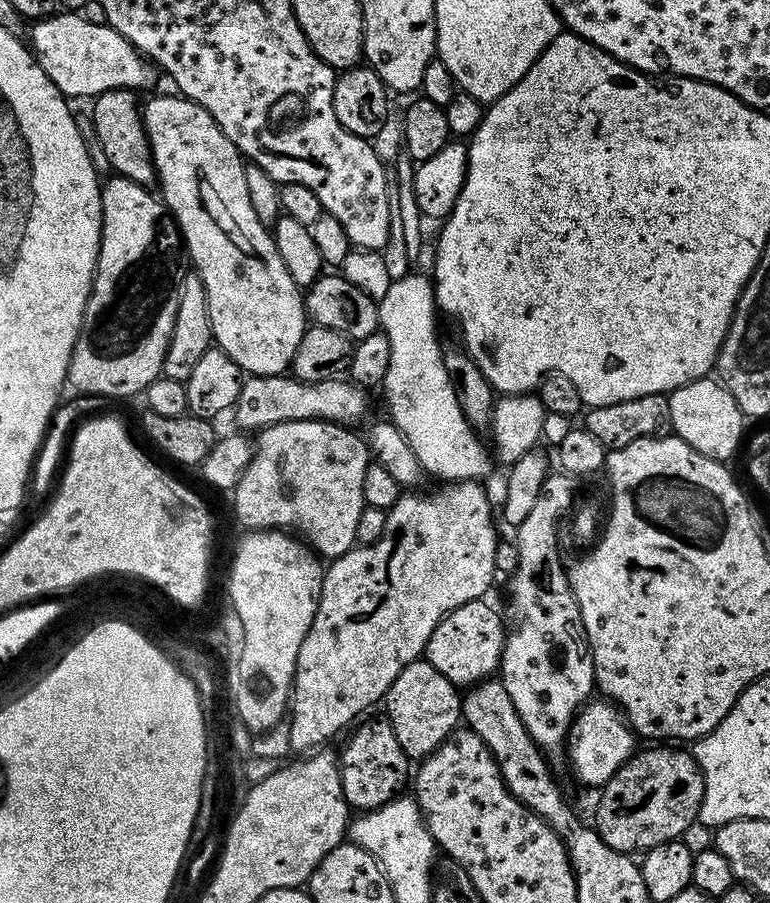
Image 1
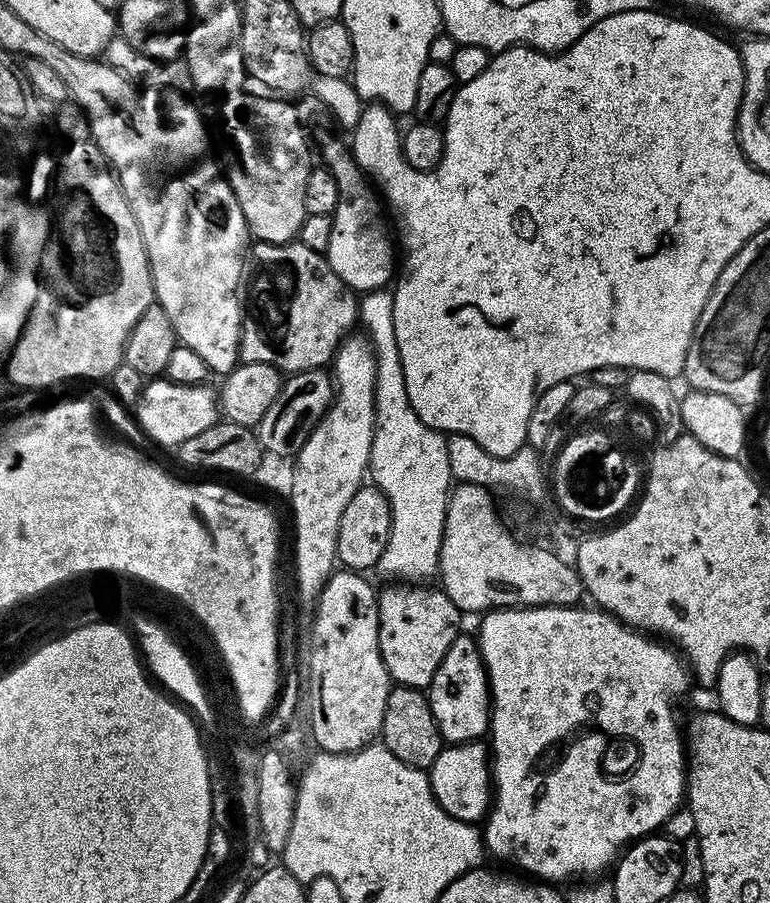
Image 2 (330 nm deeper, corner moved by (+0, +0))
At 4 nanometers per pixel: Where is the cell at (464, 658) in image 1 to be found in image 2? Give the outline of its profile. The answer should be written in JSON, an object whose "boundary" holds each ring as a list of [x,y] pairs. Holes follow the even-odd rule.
{"boundary":[[[464,634],[457,635],[456,641],[446,650],[446,658],[442,658],[442,666],[434,670],[434,678],[428,683],[426,695],[430,702],[430,710],[434,714],[434,722],[440,731],[441,741],[448,744],[467,744],[470,740],[480,740],[490,728],[490,693],[488,690],[488,671],[480,657],[477,641]]]}

